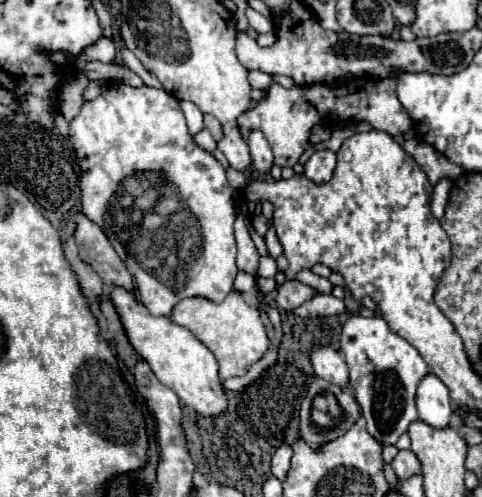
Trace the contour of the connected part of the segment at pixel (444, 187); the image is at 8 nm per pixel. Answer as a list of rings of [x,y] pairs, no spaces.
[[[440,179],[438,185],[434,187],[434,195],[432,195],[432,201],[430,201],[430,209],[432,209],[436,219],[444,217],[444,207],[446,207],[446,201],[448,201],[448,193],[450,193],[450,181]]]

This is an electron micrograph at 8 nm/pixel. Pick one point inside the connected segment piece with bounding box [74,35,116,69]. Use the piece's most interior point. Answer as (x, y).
(104, 49)

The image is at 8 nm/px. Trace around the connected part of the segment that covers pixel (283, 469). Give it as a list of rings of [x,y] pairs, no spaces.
[[[280,445],[276,453],[272,455],[272,475],[278,477],[280,481],[286,477],[288,467],[290,467],[290,457],[292,457],[292,447],[290,445]]]

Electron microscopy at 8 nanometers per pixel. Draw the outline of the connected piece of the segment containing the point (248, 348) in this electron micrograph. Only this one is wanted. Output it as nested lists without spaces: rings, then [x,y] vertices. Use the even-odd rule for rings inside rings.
[[[232,291],[222,303],[212,303],[202,297],[190,297],[182,299],[174,309],[170,319],[176,325],[186,327],[194,333],[196,339],[200,339],[218,359],[220,365],[220,379],[246,375],[246,371],[264,357],[264,353],[270,347],[264,323],[260,319],[260,313],[254,305],[246,303],[244,297],[236,291]]]

